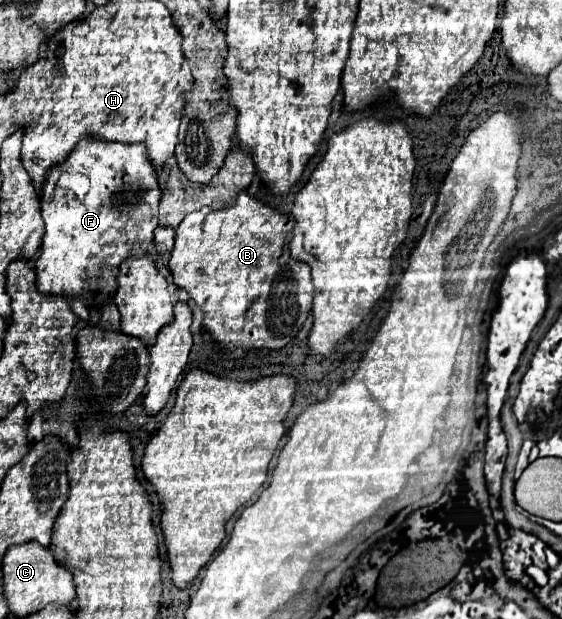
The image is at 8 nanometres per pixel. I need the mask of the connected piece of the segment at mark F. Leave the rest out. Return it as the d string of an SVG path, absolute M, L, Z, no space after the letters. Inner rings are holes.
M82 138L76 150L50 170L42 188L40 210L46 232L34 262L38 292L84 298L88 310L112 302L122 260L144 256L154 240L158 202L156 170L148 162L144 146Z

